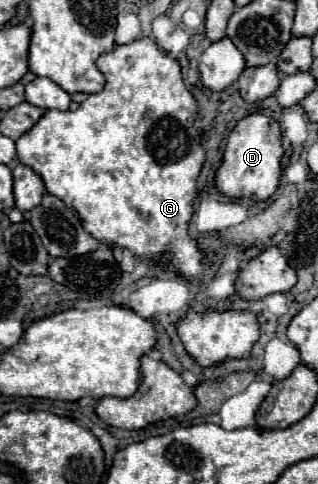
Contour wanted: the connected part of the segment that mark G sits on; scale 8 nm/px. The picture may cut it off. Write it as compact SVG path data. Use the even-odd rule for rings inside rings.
M138 38L102 54L96 66L106 78L104 88L90 94L76 110L46 110L40 122L16 140L16 158L42 178L48 194L78 212L84 230L96 240L128 248L140 258L170 254L170 266L196 282L204 270L204 256L188 236L188 222L204 148L200 146L200 132L194 128L196 100L182 82L180 64L158 50L154 40Z

